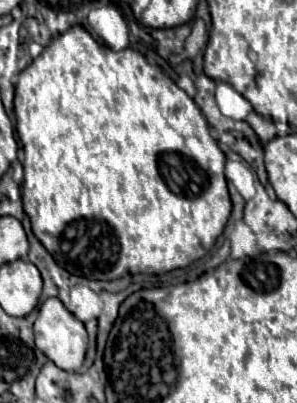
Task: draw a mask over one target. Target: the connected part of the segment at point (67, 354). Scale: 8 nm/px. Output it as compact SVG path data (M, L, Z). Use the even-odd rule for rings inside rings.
M47 298L41 308L39 316L35 320L35 344L37 348L61 370L67 372L77 372L83 366L85 352L87 352L87 330L83 322L79 322L59 298Z

